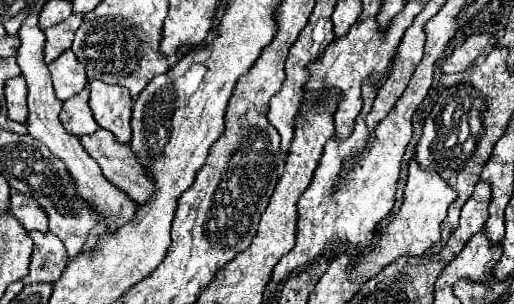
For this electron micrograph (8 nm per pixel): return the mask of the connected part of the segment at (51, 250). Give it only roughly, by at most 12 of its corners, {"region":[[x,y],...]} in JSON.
{"region":[[30,232],[34,252],[24,284],[54,284],[68,256],[52,232]]}

